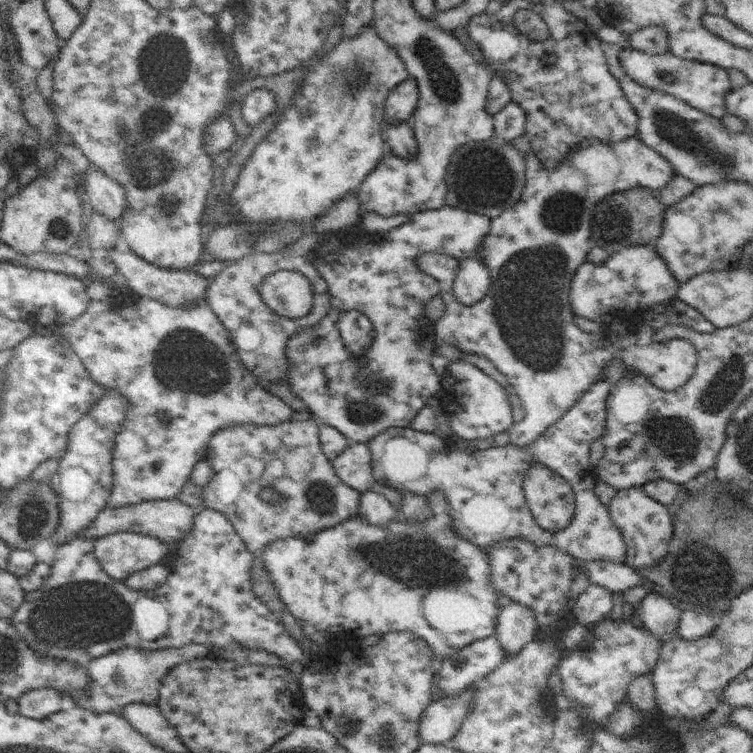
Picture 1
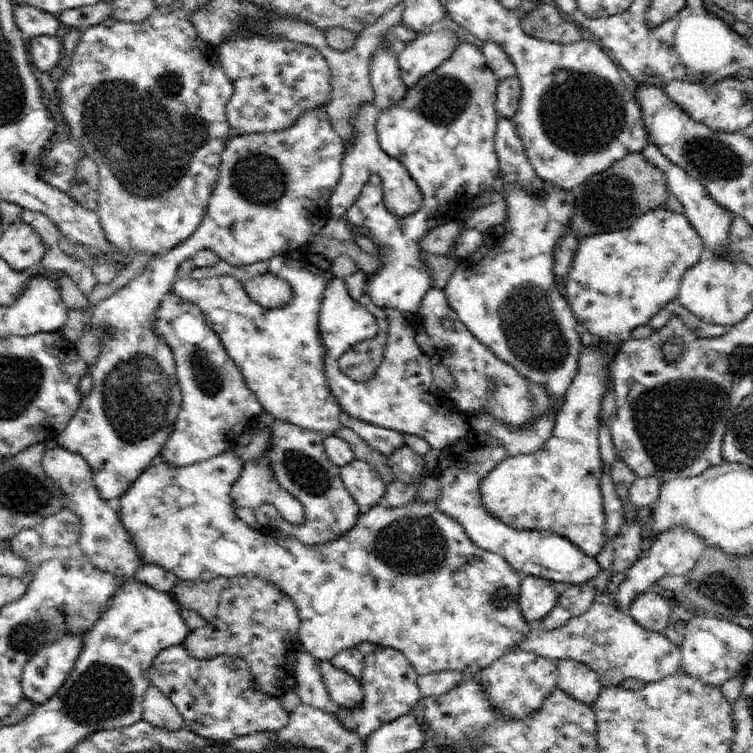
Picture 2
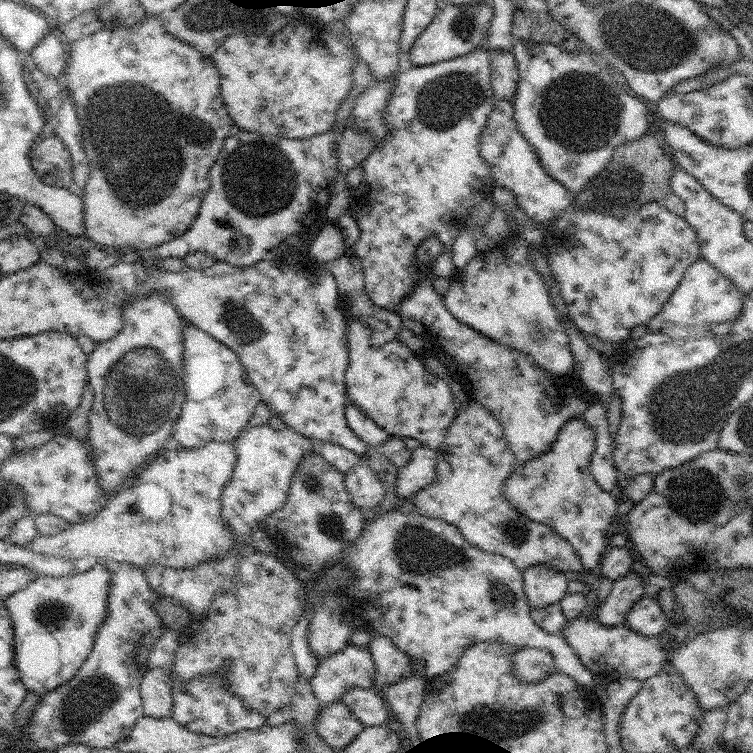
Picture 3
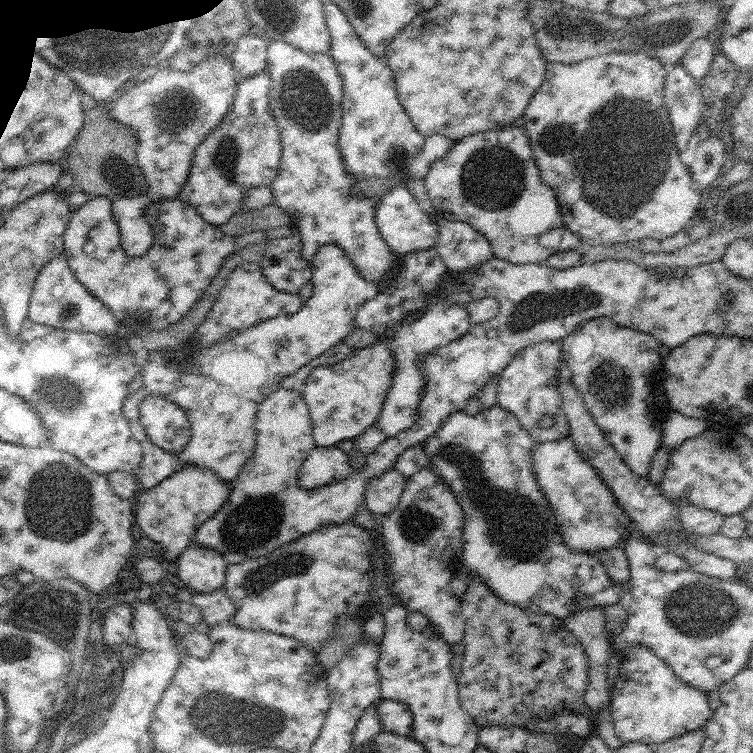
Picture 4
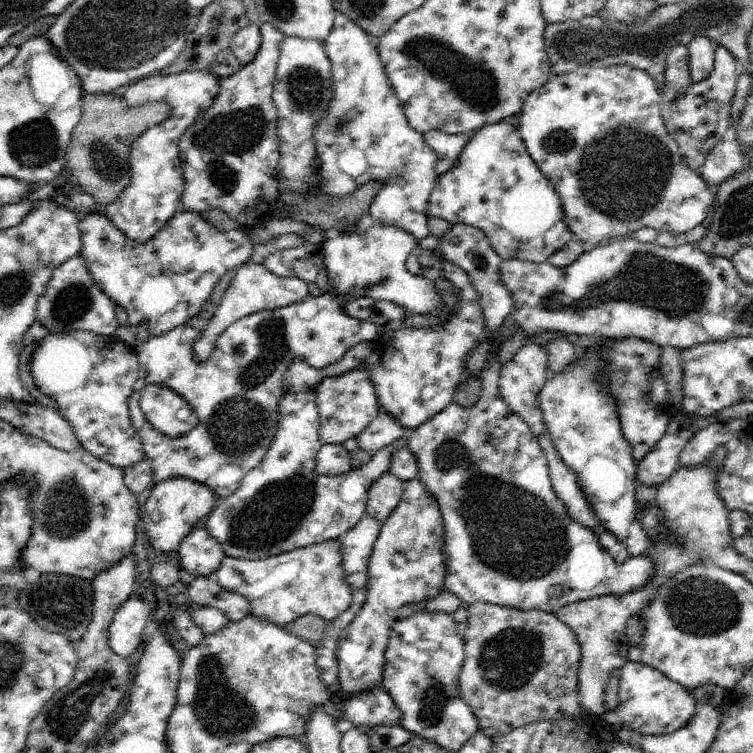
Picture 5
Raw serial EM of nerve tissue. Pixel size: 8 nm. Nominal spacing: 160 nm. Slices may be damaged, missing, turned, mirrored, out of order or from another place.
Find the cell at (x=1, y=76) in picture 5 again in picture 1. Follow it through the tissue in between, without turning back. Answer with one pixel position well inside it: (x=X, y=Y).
(x=703, y=85)

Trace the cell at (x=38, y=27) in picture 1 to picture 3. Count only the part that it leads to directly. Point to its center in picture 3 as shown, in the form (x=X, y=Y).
(x=51, y=55)

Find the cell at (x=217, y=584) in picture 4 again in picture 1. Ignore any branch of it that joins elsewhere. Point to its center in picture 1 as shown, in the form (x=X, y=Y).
(x=516, y=626)

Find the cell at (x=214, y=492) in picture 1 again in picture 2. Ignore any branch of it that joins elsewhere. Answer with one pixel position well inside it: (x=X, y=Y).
(x=297, y=456)

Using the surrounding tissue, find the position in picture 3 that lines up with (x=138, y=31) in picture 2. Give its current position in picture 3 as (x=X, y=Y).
(x=138, y=31)

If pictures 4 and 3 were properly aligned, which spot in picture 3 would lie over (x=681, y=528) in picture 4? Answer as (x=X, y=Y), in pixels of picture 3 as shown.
(x=71, y=528)

